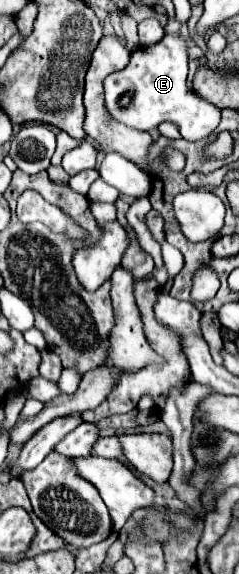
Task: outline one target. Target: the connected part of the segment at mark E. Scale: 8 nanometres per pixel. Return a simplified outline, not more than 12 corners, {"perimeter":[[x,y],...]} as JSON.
{"perimeter":[[165,35],[105,79],[111,117],[205,139],[221,111],[187,87],[187,45]]}

